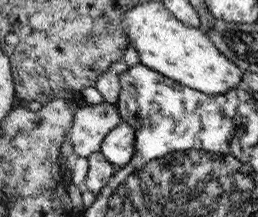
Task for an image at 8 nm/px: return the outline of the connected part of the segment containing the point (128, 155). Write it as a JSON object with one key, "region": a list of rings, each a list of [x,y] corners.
{"region":[[[121,123],[107,135],[101,152],[117,169],[128,165],[135,153],[136,132],[132,125]]]}

